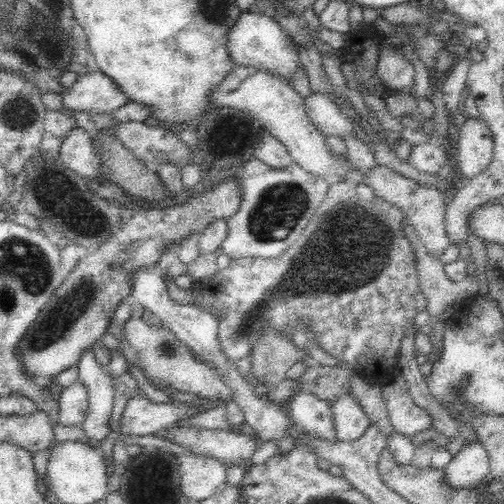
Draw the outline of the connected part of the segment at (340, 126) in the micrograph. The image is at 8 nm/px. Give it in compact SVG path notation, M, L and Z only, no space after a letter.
M312 92L304 100L305 111L313 125L323 136L331 134L338 138L346 138L352 132L352 121L348 119L328 96Z

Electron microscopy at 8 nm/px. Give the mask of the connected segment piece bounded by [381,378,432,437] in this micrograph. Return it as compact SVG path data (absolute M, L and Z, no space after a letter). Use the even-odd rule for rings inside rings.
M394 378L382 384L381 393L386 401L388 418L395 432L412 437L417 432L431 428L432 417L424 408L413 404L405 380Z

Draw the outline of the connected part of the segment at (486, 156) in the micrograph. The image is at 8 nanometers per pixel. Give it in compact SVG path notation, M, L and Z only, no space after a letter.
M482 116L481 119L466 119L454 140L462 176L474 178L488 168L493 158L493 138Z

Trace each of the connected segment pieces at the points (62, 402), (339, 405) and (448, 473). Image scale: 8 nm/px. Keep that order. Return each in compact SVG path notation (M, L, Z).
M78 378L72 386L62 389L60 395L58 416L60 426L81 427L87 412L87 388Z
M350 393L343 395L338 400L329 402L330 411L334 415L336 438L341 441L356 440L366 432L371 421L354 396L350 396Z
M478 440L462 444L462 448L445 466L445 480L452 488L474 488L484 485L490 475L488 453Z

